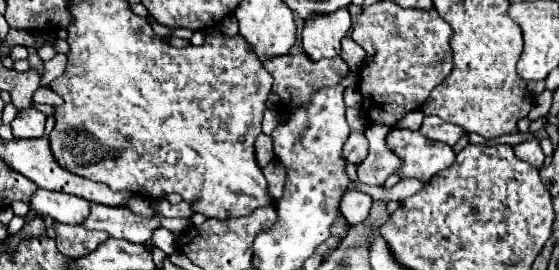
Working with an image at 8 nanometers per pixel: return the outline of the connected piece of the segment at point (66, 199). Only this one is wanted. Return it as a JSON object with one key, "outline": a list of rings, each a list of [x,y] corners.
{"outline":[[[38,189],[32,195],[30,207],[66,225],[82,225],[90,213],[90,203],[86,199],[68,193],[54,193],[46,189]]]}

